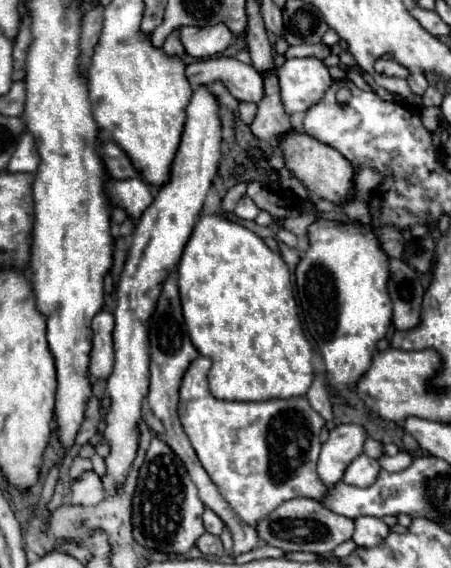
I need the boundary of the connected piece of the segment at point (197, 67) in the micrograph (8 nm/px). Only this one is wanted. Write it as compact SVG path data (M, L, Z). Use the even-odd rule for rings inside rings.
M232 57L194 61L186 67L190 85L208 85L210 81L222 81L238 101L260 103L264 95L260 73L246 63Z

